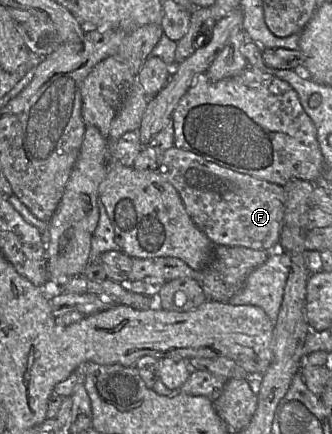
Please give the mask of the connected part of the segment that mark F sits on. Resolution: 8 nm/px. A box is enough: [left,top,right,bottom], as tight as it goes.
[156,146,286,253]

